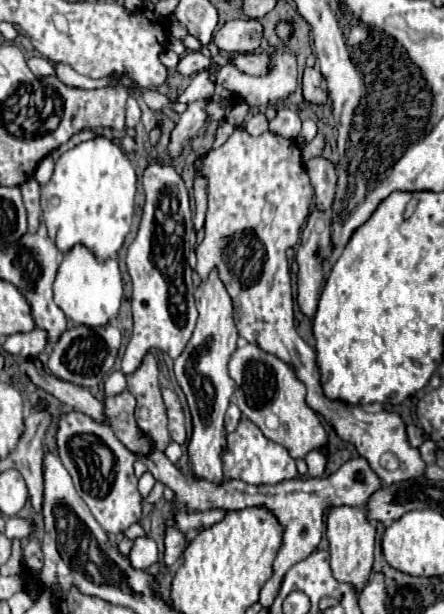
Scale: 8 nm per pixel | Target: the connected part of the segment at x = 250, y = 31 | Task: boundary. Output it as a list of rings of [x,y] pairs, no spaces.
[[[256,19],[226,21],[216,33],[214,43],[226,53],[252,53],[262,39],[262,25]]]

